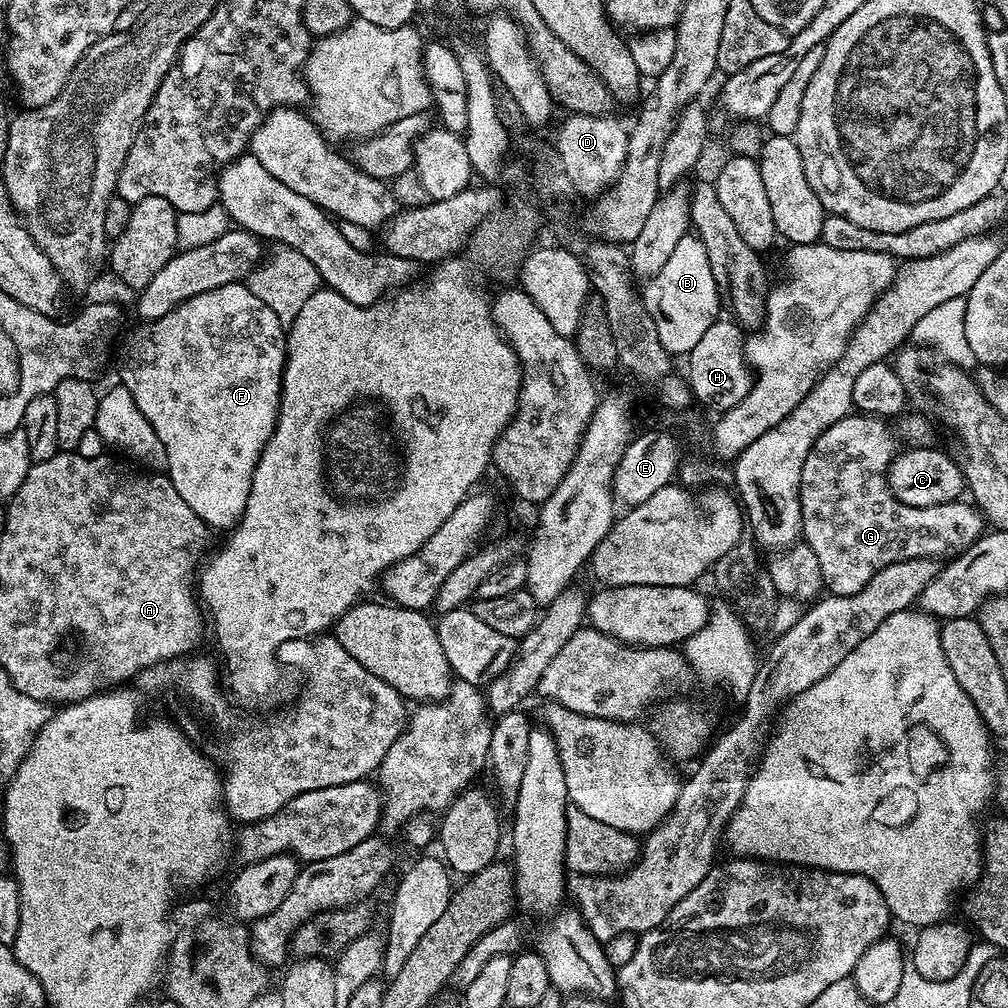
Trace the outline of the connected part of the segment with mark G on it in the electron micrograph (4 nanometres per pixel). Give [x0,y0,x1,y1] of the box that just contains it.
[800,414,986,596]

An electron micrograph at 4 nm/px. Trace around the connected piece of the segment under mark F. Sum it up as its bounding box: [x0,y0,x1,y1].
[119,282,288,529]

